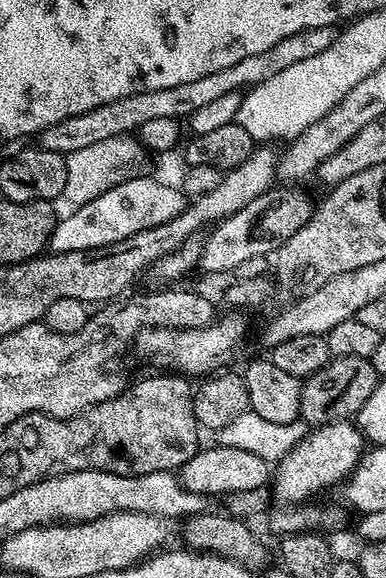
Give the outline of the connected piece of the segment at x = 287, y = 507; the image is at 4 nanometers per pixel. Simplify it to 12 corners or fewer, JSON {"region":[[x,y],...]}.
{"region":[[353,421],[314,426],[275,463],[273,527],[325,529],[300,507],[344,484],[367,443]]}

